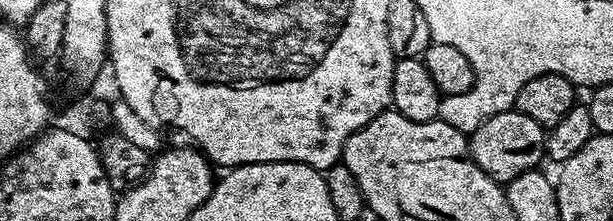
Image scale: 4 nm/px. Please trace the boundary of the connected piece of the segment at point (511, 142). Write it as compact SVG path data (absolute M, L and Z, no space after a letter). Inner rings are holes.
M514 107L501 115L493 115L493 119L485 119L485 123L477 125L469 134L471 157L494 181L506 183L517 179L525 171L536 168L545 157L545 130L541 123L529 119L529 115L521 115Z

